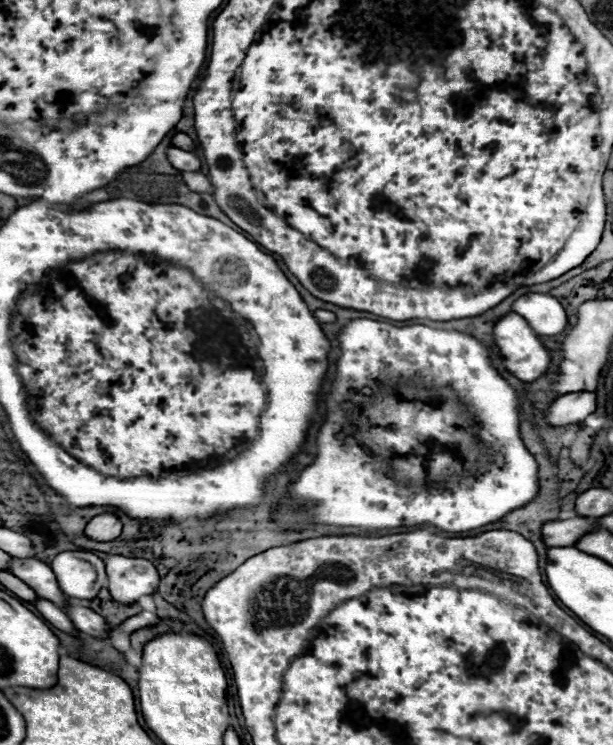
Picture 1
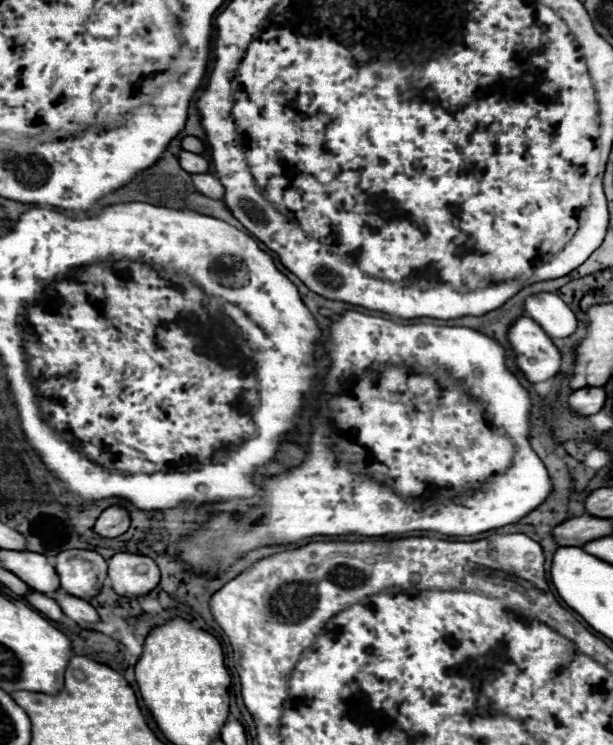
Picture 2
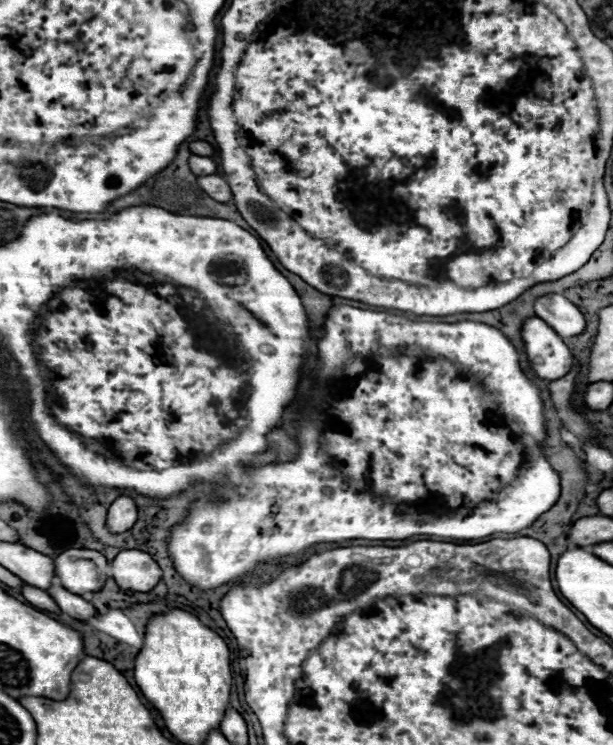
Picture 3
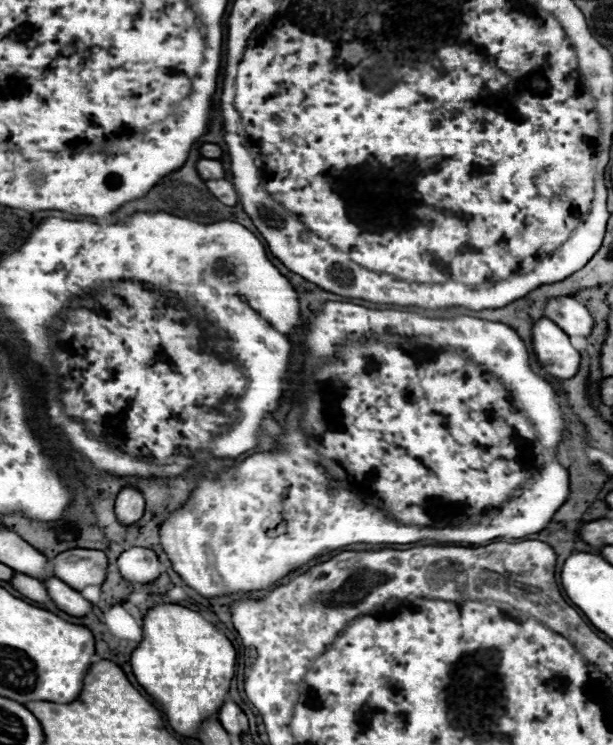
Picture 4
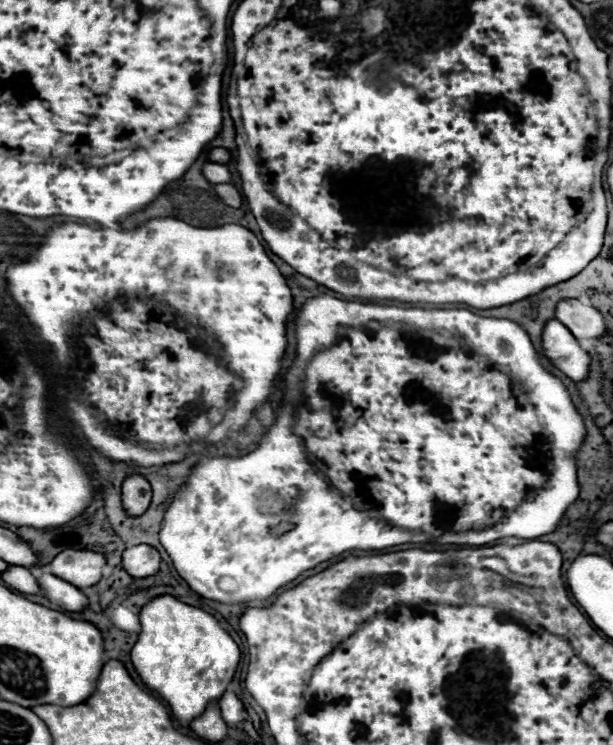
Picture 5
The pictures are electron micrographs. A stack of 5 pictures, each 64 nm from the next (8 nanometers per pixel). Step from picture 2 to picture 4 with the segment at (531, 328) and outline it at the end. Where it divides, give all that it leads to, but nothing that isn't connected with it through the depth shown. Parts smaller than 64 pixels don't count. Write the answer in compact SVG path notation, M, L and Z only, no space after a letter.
M542 318L534 326L534 354L538 364L556 378L572 378L580 370L580 352L570 344L566 332L548 318Z

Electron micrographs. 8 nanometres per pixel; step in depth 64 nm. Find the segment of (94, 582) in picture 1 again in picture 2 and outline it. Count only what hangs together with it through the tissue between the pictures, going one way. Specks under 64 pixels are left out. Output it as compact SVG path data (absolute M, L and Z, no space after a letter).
M66 550L56 556L60 588L78 598L92 598L108 576L106 560L92 550Z

